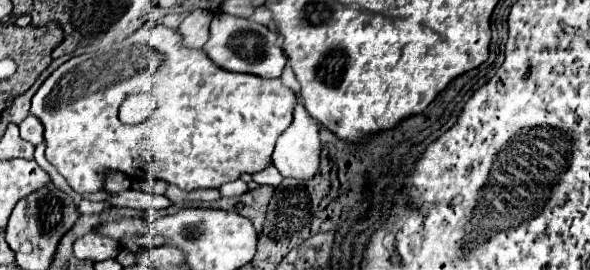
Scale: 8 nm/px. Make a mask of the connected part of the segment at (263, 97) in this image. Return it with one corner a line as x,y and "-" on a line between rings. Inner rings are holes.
154,21
144,23
136,33
132,33
128,39
124,39
122,43
114,45
108,51
98,51
98,53
84,53
78,57
72,57
70,61
66,61
62,67
58,67
44,83
42,87
36,91
36,95
32,97
32,109
30,113
34,117
40,119
42,127
44,127
44,141
46,141
46,159
56,167
56,171
66,179
66,183
70,185
72,191
76,191
78,195
86,195
86,193
96,193
104,187
106,175
108,171
120,171
130,179
136,179
136,173
140,171
138,180
162,179
170,185
176,185
182,191
194,191
194,189
220,189
224,183
228,181
236,181
240,179
240,175
244,173
258,173
262,169
266,169
272,163
272,151
274,151
274,143
276,139
286,131
286,127
292,123
292,113
296,107
296,95
292,89
288,89
280,79
260,79
256,75
240,75
240,73
230,73
222,67
218,67
216,63
212,63
212,59
208,59
208,55
202,49
188,49
182,45
182,37
178,35
176,29
168,29
164,25
156,25
-
136,93
148,93
154,97
156,107
150,113
150,117
138,125
124,125
118,119
118,109
122,105
122,101
128,95
136,95

